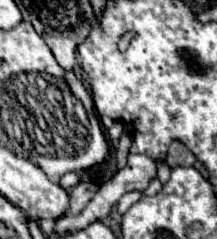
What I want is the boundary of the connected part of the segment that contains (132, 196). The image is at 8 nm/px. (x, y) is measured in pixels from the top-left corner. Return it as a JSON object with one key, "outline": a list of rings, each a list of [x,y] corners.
{"outline":[[[137,190],[127,192],[127,194],[119,200],[119,206],[117,206],[117,208],[119,208],[119,214],[125,214],[125,212],[127,212],[127,208],[129,208],[131,204],[135,204],[141,196],[143,196],[143,194],[141,194],[141,192],[137,192]]]}

